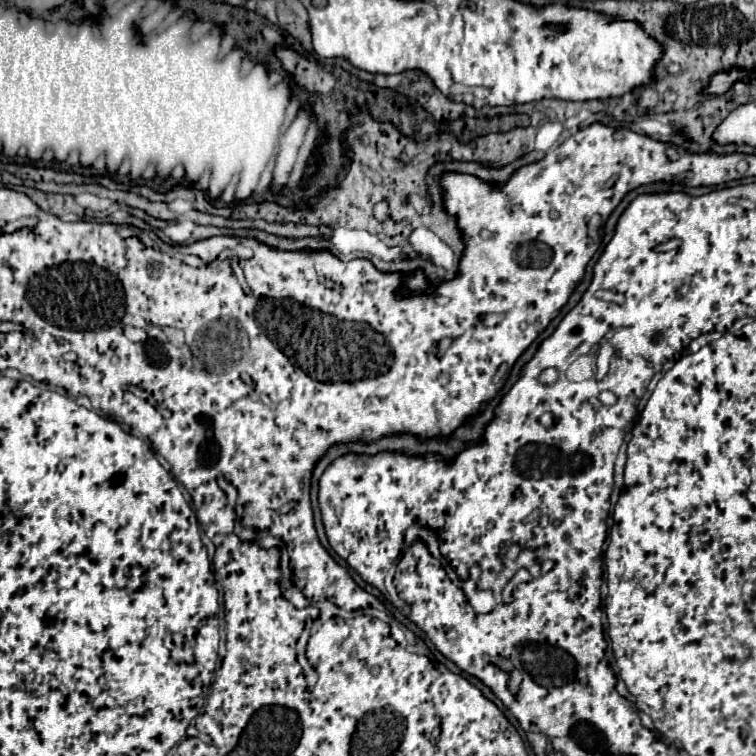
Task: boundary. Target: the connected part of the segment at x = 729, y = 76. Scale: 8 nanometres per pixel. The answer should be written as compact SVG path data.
M733 69L731 73L719 73L719 75L715 75L713 79L711 79L711 83L709 83L709 87L705 89L705 93L717 93L717 95L721 95L721 93L725 93L737 79L745 79L747 77L747 71L739 71L739 69Z

